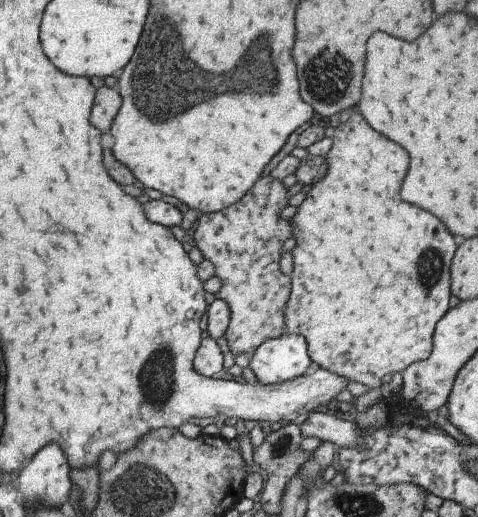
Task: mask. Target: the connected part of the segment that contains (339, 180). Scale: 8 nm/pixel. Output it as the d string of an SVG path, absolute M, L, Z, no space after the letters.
M353 113L345 123L334 127L331 141L330 148L323 156L325 163L327 163L325 175L317 183L313 183L309 187L305 199L299 203L294 215L288 219L291 228L290 237L293 237L295 245L290 250L290 290L287 296L286 308L284 309L283 329L303 337L306 341L306 352L310 361L317 363L321 369L343 376L347 381L357 381L367 386L367 391L354 399L354 416L355 413L365 412L371 404L377 401L378 397L383 395L380 389L382 385L380 379L383 375L403 371L408 365L424 360L430 354L434 325L449 309L447 300L450 296L450 273L447 273L447 269L449 269L451 256L456 245L453 243L453 237L447 233L447 229L443 229L441 221L437 221L431 213L427 213L423 209L417 209L417 207L413 207L409 203L403 203L399 199L399 185L401 185L401 179L403 179L405 171L407 171L407 153L399 145L395 145L395 143L387 141L383 135L375 133L363 121L363 117L359 113Z

